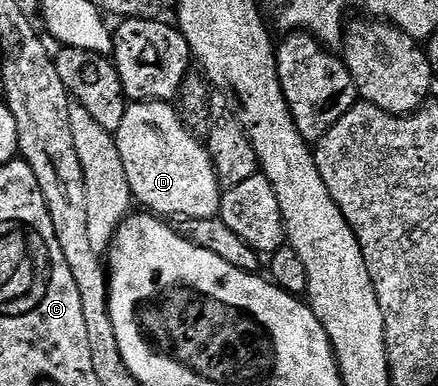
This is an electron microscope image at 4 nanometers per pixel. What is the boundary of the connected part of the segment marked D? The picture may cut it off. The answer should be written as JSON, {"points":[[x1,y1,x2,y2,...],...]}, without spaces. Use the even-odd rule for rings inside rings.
{"points":[[132,101,114,133,133,200,160,217,217,218,222,188,207,146,189,131,168,101]]}

